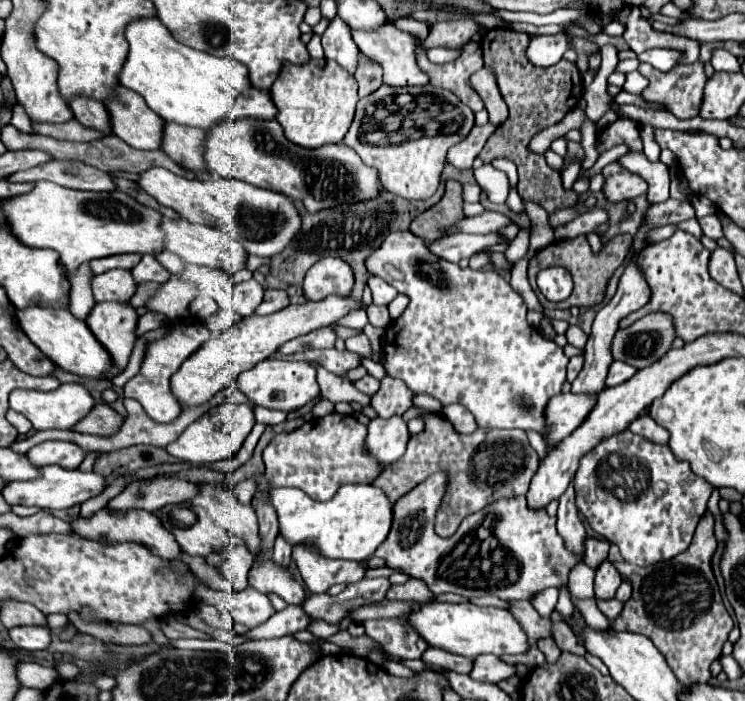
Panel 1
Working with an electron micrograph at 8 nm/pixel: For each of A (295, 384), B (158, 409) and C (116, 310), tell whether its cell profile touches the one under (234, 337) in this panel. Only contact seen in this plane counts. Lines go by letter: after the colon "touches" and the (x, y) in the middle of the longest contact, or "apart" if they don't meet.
A: touches (251, 368)
B: touches (178, 369)
C: apart

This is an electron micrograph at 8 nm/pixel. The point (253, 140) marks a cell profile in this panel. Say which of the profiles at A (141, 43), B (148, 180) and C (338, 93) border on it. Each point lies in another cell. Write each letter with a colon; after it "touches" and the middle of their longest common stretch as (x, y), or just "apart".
A: touches (240, 119)
B: touches (259, 186)
C: touches (302, 146)

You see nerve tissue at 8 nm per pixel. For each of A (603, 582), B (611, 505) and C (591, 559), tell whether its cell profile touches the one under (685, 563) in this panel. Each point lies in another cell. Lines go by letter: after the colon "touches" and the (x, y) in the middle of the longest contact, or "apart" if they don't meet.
A: touches (616, 568)
B: touches (636, 565)
C: touches (608, 551)

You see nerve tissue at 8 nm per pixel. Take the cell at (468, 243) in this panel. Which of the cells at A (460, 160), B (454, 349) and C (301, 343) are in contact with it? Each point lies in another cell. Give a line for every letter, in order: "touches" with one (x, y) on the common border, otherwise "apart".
A: apart
B: touches (440, 257)
C: apart

